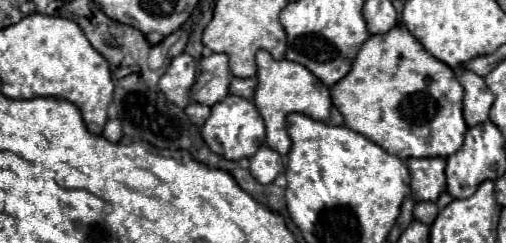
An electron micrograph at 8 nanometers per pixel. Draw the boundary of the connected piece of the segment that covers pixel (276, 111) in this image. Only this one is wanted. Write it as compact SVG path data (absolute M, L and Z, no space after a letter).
M259 51L256 54L256 64L259 83L251 102L257 107L257 111L261 113L265 121L265 143L277 153L287 155L291 147L291 139L285 129L285 117L297 111L297 113L313 117L315 121L327 121L329 109L331 109L329 89L321 81L317 81L317 77L313 77L313 73L309 73L309 69L305 69L303 65L295 61L287 61L287 59L275 61L267 51Z

